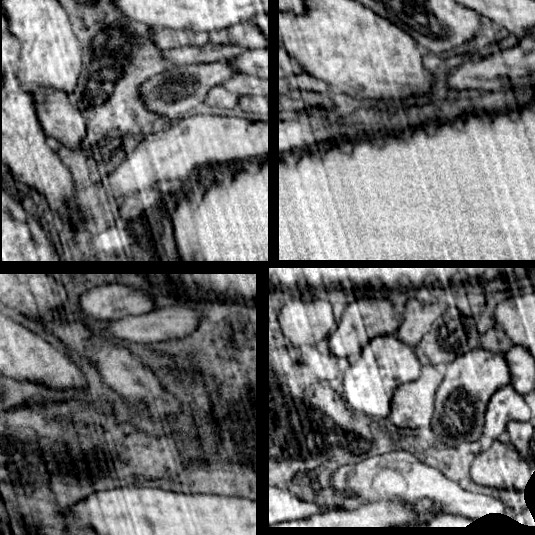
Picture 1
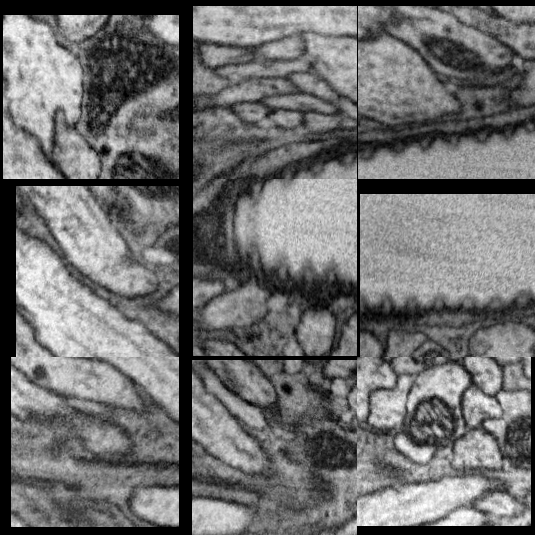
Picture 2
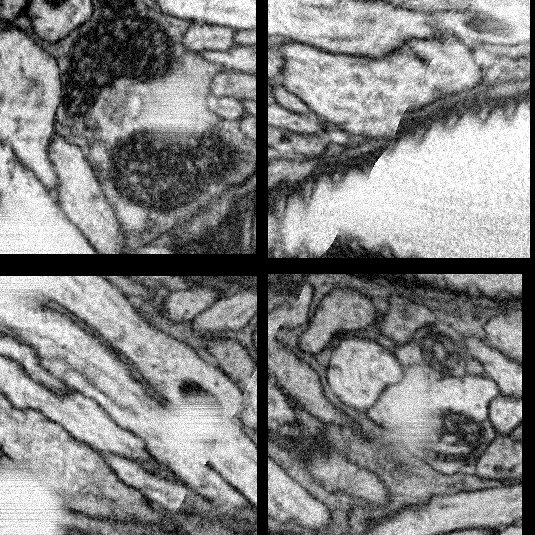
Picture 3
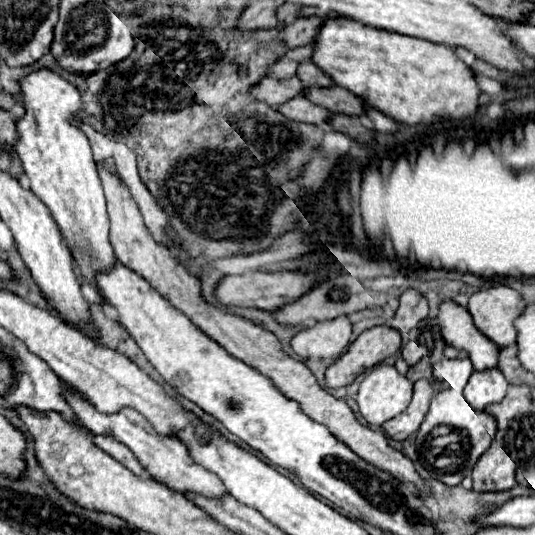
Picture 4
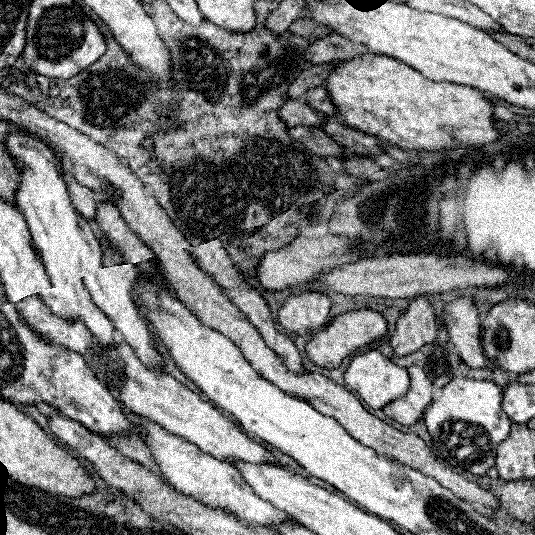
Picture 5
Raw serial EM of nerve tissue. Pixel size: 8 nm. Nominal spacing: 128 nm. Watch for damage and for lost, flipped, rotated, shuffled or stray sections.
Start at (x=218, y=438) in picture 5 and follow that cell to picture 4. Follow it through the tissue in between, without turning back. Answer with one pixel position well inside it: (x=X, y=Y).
(x=113, y=383)

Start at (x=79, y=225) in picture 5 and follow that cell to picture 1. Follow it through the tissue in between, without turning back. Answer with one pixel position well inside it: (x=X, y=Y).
(x=51, y=57)

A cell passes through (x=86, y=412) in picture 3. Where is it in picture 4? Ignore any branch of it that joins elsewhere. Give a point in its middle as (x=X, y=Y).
(x=169, y=461)

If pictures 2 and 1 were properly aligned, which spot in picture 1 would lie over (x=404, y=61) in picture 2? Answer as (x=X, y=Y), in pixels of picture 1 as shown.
(x=402, y=45)

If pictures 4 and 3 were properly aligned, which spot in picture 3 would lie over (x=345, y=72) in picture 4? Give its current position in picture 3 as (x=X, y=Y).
(x=336, y=105)

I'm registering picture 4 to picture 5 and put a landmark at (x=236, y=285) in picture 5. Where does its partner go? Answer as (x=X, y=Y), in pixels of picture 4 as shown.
(x=233, y=301)

